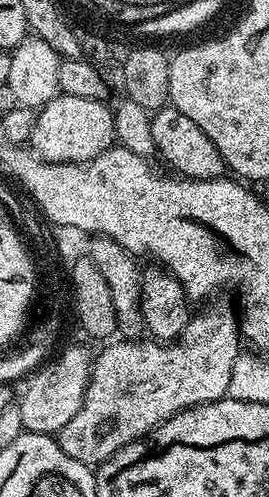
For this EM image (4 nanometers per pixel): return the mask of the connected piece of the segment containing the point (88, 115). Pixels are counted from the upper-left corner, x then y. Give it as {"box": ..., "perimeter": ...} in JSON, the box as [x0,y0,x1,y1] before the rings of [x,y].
{"box":[29,94,116,163],"perimeter":[[[58,94],[38,108],[35,128],[29,140],[34,154],[47,163],[88,163],[116,142],[115,117],[112,108],[101,99],[69,97]]]}

